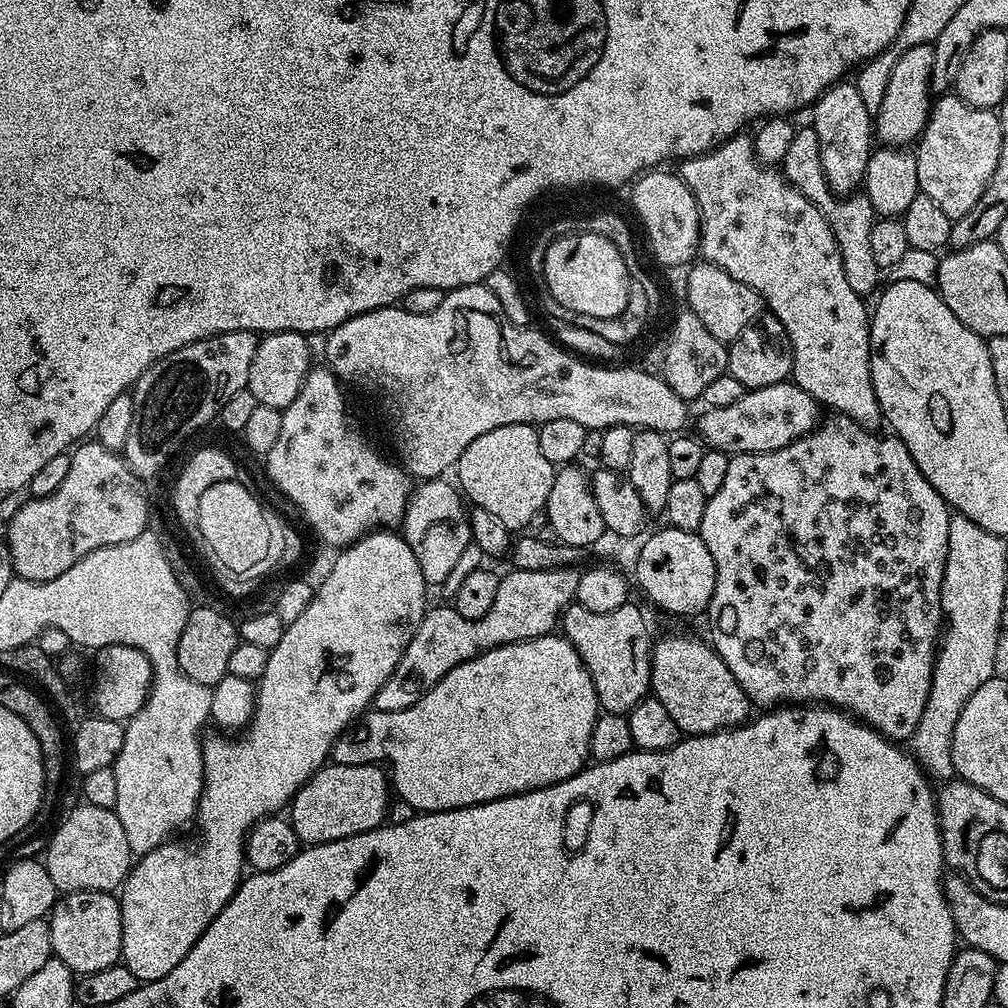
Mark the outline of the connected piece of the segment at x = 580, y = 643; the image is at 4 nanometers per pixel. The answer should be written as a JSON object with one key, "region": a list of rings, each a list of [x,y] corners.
{"region":[[[575,602],[568,605],[562,617],[563,635],[578,650],[594,682],[601,709],[619,716],[632,711],[639,700],[649,695],[652,687],[652,646],[654,636],[648,633],[644,616],[629,602],[606,614],[594,614]]]}

